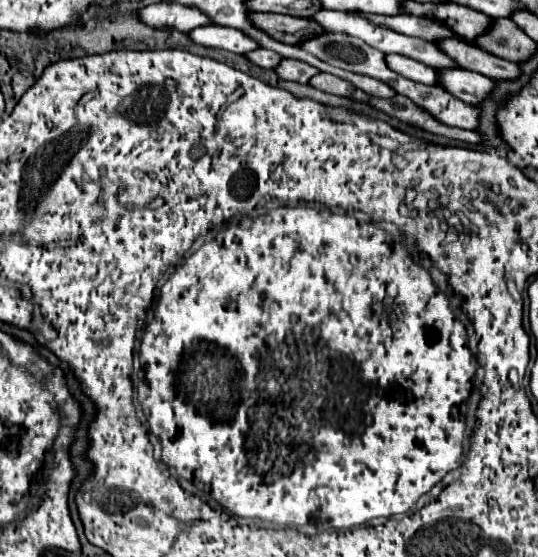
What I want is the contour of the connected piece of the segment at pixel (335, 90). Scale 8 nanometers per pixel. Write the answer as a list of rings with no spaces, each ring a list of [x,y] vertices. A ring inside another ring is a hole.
[[[318,73],[316,77],[310,79],[310,85],[314,89],[320,89],[324,93],[332,93],[338,97],[352,97],[356,91],[352,85],[348,85],[348,81],[342,81],[334,75],[328,75],[328,73]]]

